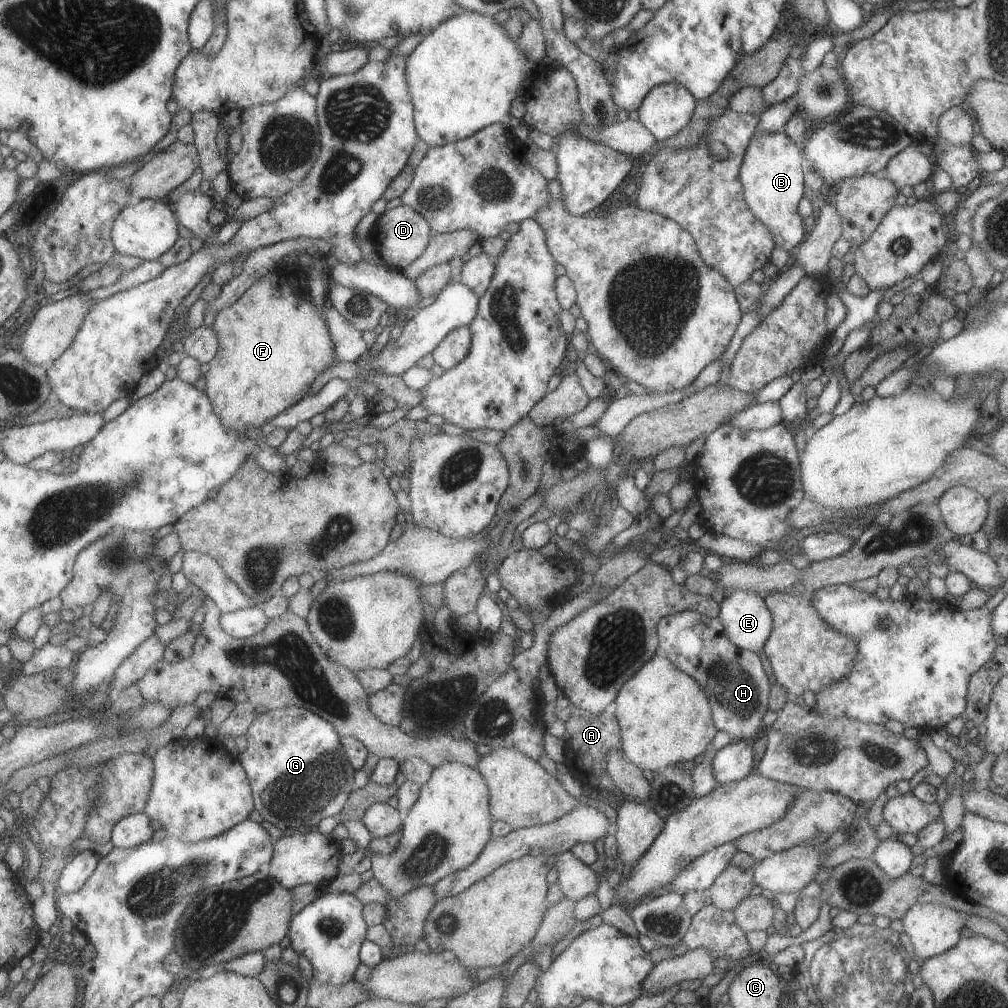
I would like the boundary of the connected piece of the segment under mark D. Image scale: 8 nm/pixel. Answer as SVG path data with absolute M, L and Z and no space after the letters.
M399 205L389 211L383 211L377 216L370 240L384 260L385 266L401 272L410 262L421 256L430 236L432 233L427 221L412 208Z

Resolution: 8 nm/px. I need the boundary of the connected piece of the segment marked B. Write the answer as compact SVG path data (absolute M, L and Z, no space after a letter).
M756 128L743 153L738 172L749 210L769 229L776 246L790 253L805 237L807 230L797 213L797 203L804 192L801 149L802 144L797 144L783 130L768 133Z

